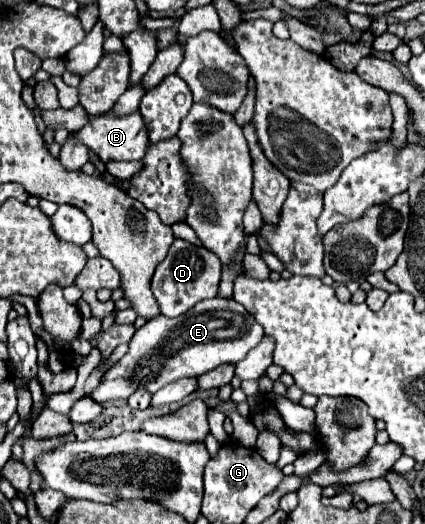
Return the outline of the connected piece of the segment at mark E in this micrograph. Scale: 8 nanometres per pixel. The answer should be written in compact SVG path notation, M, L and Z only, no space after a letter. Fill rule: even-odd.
M216 296L212 300L204 300L178 318L166 318L160 314L136 330L130 340L128 354L104 374L92 398L96 402L118 398L126 400L140 384L154 394L172 380L198 378L220 364L238 364L262 338L264 330L260 324L232 298ZM140 370L144 372L142 378L138 378Z

